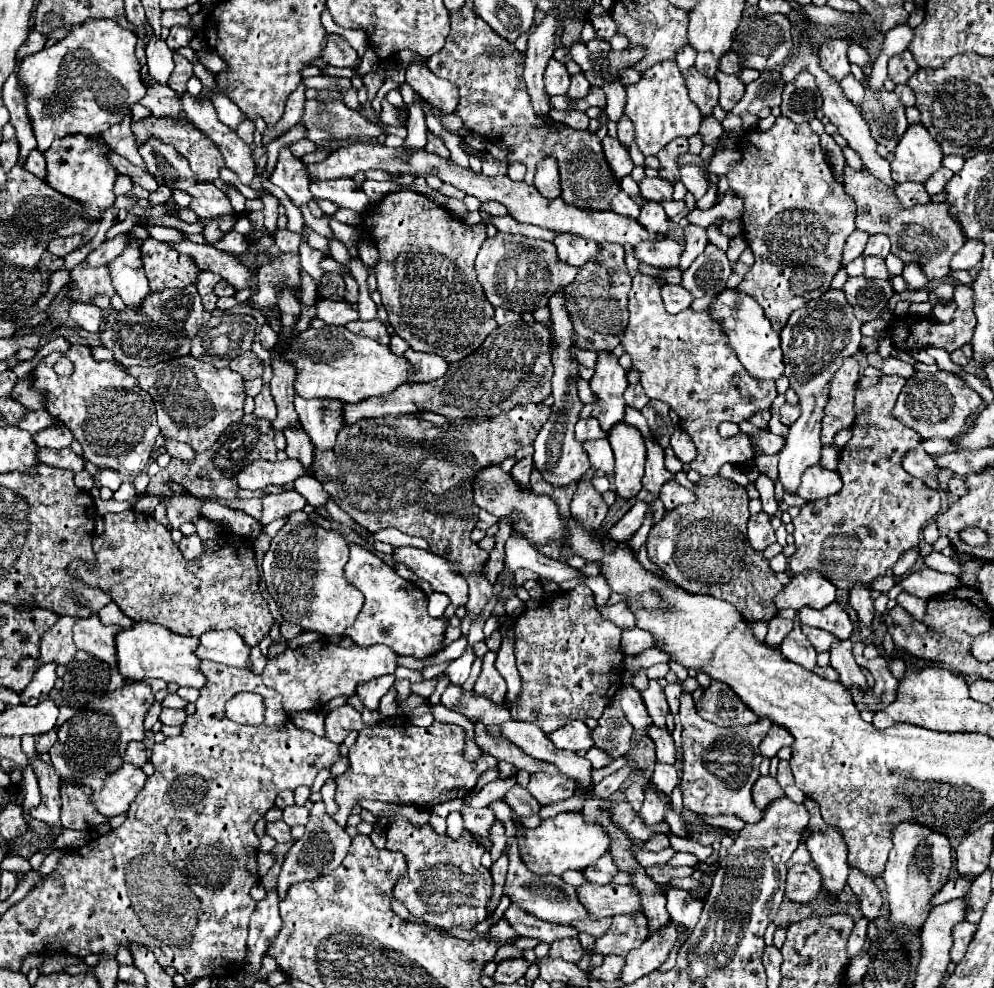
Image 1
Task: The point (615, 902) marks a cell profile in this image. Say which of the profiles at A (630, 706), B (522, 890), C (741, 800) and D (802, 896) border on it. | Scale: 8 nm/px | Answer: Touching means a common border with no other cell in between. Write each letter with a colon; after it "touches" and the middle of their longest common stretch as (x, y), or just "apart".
A: apart
B: touches (581, 902)
C: apart
D: apart

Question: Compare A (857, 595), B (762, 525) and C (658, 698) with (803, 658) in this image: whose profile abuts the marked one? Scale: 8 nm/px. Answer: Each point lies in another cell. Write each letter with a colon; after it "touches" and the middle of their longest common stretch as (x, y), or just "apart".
A: apart
B: apart
C: apart

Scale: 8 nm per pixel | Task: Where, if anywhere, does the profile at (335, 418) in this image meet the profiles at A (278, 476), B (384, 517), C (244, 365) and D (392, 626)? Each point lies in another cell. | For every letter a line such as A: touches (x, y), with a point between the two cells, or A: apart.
A: apart
B: touches (334, 443)
C: apart
D: apart

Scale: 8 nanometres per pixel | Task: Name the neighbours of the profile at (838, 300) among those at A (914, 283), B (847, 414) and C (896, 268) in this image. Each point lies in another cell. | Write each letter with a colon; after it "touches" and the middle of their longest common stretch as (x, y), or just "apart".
A: apart
B: touches (827, 400)
C: apart

